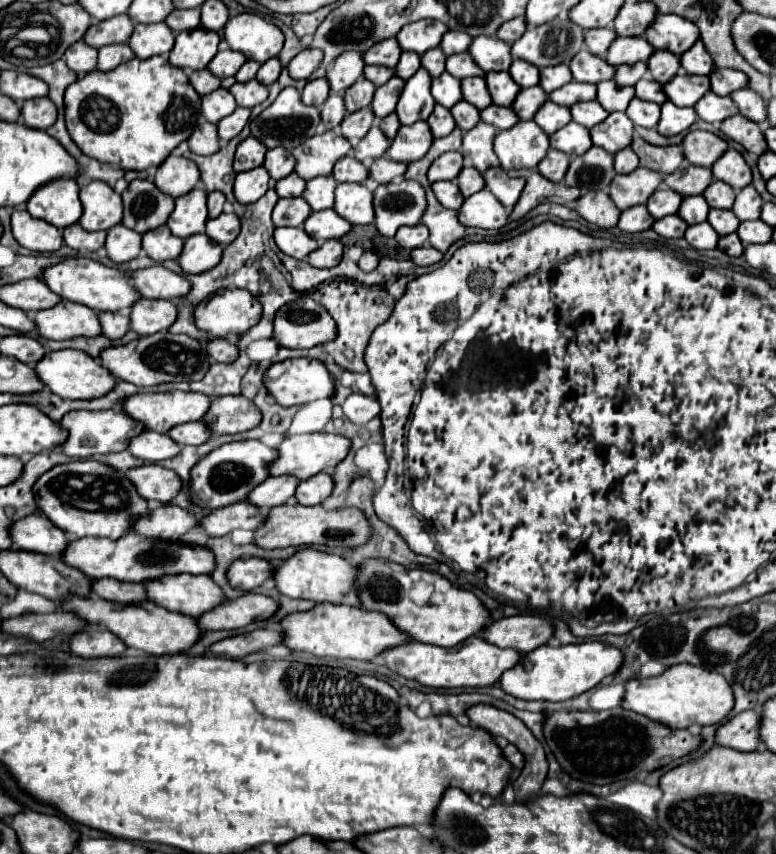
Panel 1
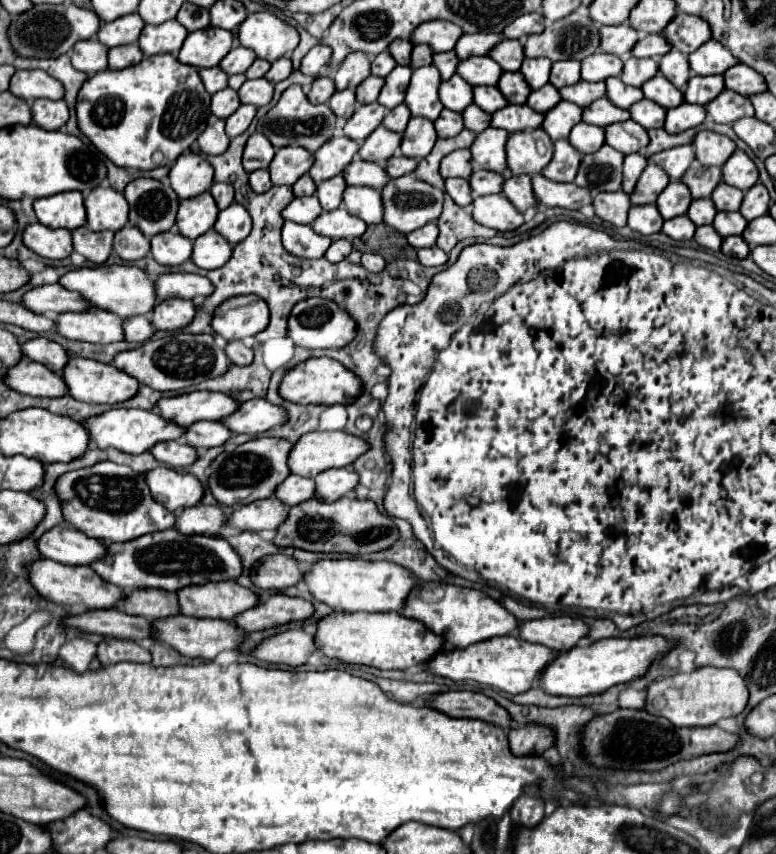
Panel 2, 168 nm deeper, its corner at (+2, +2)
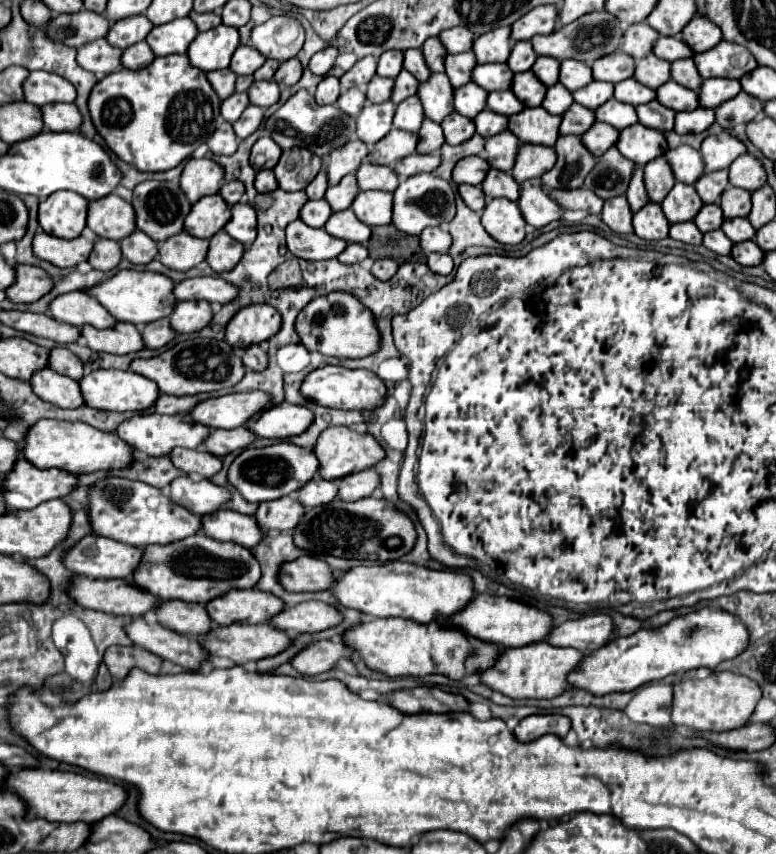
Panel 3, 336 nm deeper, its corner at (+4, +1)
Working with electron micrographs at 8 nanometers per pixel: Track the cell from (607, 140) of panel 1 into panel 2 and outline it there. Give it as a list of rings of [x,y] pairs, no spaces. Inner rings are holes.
[[[625,120],[605,126],[605,144],[613,146],[621,154],[633,154],[641,152],[649,144],[649,136],[643,126],[633,120]]]

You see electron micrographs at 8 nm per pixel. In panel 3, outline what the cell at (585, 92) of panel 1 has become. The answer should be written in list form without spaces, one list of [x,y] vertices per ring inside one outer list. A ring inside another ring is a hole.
[[[593,81],[589,83],[585,89],[577,89],[573,93],[573,99],[581,105],[585,105],[587,109],[597,109],[599,105],[603,105],[605,101],[609,101],[613,97],[613,83],[601,83],[601,81]]]

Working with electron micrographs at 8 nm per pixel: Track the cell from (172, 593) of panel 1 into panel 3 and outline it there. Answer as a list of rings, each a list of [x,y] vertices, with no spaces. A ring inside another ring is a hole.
[[[253,587],[253,589],[233,589],[209,601],[205,607],[217,625],[231,625],[231,623],[257,625],[257,623],[271,623],[271,619],[285,609],[285,603],[275,595]]]

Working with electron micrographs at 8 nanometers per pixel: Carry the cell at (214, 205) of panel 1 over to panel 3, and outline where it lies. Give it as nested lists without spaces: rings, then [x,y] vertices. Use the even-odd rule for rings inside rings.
[[[227,181],[223,187],[221,187],[221,197],[229,203],[229,205],[235,205],[235,203],[239,203],[241,199],[243,199],[243,195],[245,195],[245,185],[241,183],[241,181]]]

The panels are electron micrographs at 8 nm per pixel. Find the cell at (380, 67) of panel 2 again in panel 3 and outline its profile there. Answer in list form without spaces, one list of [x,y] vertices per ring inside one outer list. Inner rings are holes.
[[[393,49],[393,51],[383,53],[379,57],[377,75],[381,75],[381,77],[397,77],[401,69],[403,69],[403,51]]]

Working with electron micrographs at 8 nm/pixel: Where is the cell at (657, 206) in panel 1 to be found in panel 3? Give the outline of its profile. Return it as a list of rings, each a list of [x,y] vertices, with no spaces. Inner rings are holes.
[[[675,183],[675,187],[663,199],[661,207],[663,207],[663,213],[669,223],[683,223],[683,221],[695,219],[695,215],[703,207],[703,201],[697,195],[693,185]]]

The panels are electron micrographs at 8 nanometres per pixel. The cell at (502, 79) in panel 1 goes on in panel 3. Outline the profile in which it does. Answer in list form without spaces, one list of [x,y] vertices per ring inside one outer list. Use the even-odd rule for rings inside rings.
[[[533,71],[517,73],[513,77],[513,93],[517,95],[519,101],[523,101],[527,107],[539,107],[545,99],[547,87],[539,81],[539,77]]]

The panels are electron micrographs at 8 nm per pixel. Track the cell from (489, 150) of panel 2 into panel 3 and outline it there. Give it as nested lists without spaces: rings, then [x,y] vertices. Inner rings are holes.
[[[499,133],[497,137],[489,137],[487,145],[485,145],[485,159],[491,163],[491,167],[495,169],[505,169],[511,171],[517,151],[521,147],[521,141],[511,133]]]

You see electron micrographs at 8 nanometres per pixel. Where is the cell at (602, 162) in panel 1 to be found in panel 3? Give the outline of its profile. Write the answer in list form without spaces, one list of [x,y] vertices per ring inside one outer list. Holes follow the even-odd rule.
[[[617,147],[609,149],[605,155],[597,159],[593,173],[589,173],[589,177],[585,179],[585,187],[597,193],[601,199],[625,195],[635,167],[637,165],[625,159]]]

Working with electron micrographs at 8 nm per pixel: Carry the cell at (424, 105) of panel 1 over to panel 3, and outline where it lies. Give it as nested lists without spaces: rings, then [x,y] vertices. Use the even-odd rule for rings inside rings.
[[[433,73],[429,81],[419,85],[417,95],[421,97],[425,115],[435,123],[441,123],[447,115],[455,111],[453,107],[453,87],[445,73]]]

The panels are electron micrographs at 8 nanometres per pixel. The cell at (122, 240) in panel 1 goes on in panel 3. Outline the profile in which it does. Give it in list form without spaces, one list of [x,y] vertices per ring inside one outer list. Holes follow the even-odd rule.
[[[143,231],[131,233],[125,241],[119,241],[119,245],[121,245],[123,257],[127,257],[135,265],[147,265],[149,261],[155,259],[159,251],[157,243],[151,237],[147,237],[147,233]]]

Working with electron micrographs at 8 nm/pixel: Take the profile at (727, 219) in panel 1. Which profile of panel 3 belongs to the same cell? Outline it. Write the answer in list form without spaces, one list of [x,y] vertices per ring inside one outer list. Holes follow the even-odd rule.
[[[725,219],[725,225],[721,227],[723,233],[733,241],[733,243],[741,243],[741,241],[749,241],[755,237],[757,229],[753,229],[753,225],[749,223],[749,219]]]

